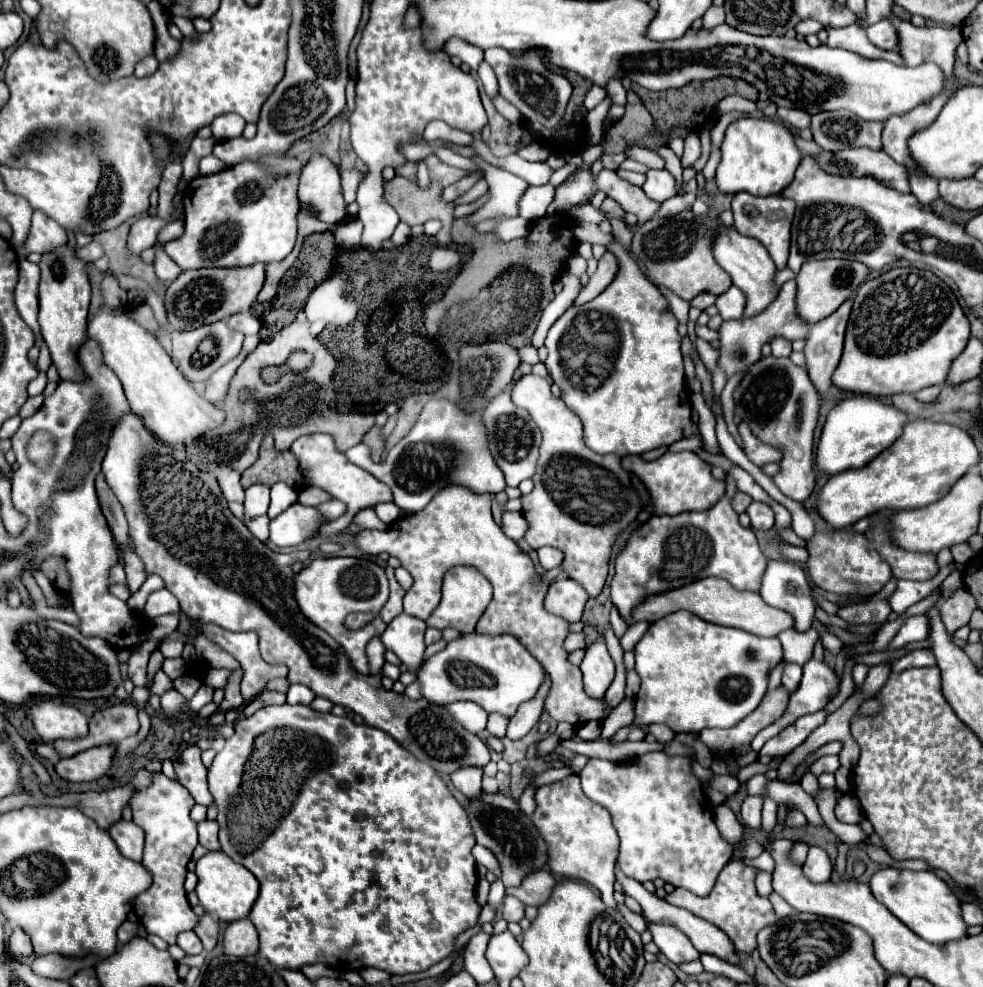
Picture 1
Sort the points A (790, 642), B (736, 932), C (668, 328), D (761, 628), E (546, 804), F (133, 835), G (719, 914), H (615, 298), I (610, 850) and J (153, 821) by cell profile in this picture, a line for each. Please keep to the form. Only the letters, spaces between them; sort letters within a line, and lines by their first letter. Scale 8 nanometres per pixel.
A
B G
C H
D
E I
F
J

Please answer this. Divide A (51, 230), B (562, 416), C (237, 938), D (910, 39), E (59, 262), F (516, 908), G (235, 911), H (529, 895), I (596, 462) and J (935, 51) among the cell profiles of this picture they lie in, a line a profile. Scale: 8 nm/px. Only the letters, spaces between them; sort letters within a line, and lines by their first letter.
A
B I
C
D J
E
F
G
H

